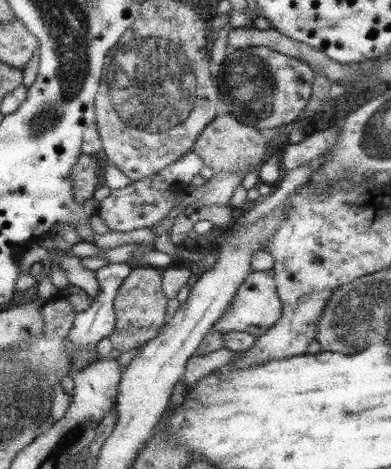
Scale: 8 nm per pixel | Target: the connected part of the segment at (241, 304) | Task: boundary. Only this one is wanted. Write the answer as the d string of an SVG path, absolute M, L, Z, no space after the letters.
M273 269L253 271L243 284L239 286L234 302L231 303L230 311L224 313L216 321L213 332L247 332L257 337L274 327L284 313L283 300L279 298L277 281L274 276Z

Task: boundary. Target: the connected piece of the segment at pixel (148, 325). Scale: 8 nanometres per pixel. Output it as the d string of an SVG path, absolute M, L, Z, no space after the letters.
M154 266L134 268L118 289L113 303L116 315L115 327L110 340L113 348L121 353L128 352L132 348L139 348L151 341L165 324L164 317L169 301L166 294L163 293L163 276L162 271Z

